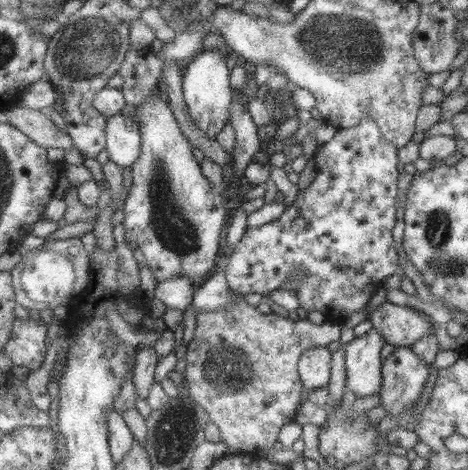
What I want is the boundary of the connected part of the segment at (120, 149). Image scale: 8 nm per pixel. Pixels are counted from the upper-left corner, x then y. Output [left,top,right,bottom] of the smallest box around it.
[105,112,140,167]

